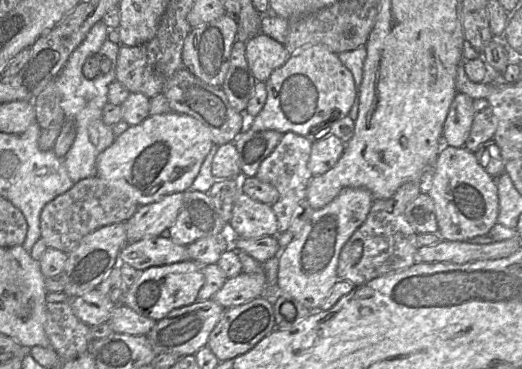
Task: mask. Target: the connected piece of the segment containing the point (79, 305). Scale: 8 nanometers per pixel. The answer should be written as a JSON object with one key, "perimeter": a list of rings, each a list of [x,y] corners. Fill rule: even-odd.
{"perimeter":[[[98,289],[76,298],[71,298],[73,313],[79,320],[89,326],[106,323],[110,319],[115,306],[116,304]]]}

